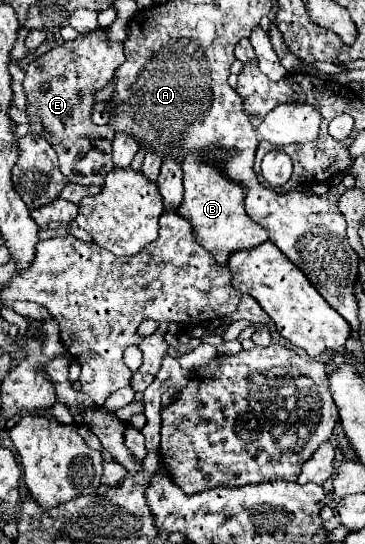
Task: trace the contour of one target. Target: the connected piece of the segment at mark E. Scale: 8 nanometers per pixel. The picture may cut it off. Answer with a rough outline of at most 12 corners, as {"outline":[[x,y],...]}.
{"outline":[[105,28],[31,60],[29,130],[101,186],[113,136],[93,96],[125,62]]}

